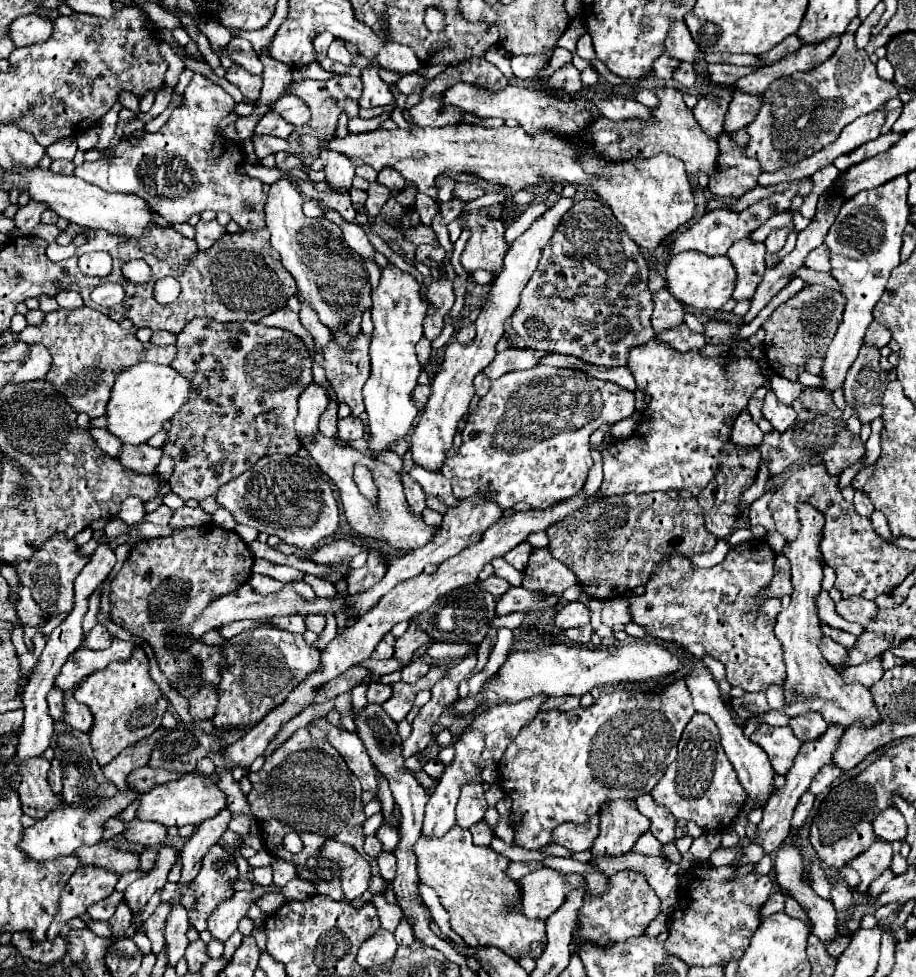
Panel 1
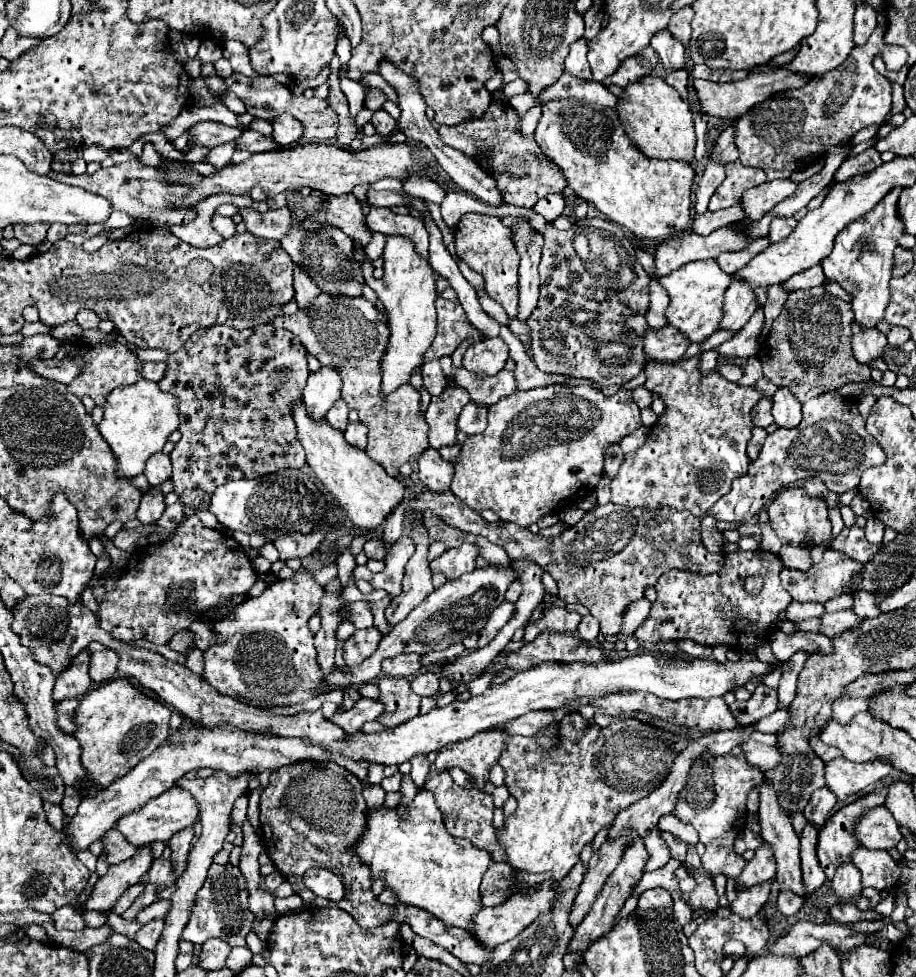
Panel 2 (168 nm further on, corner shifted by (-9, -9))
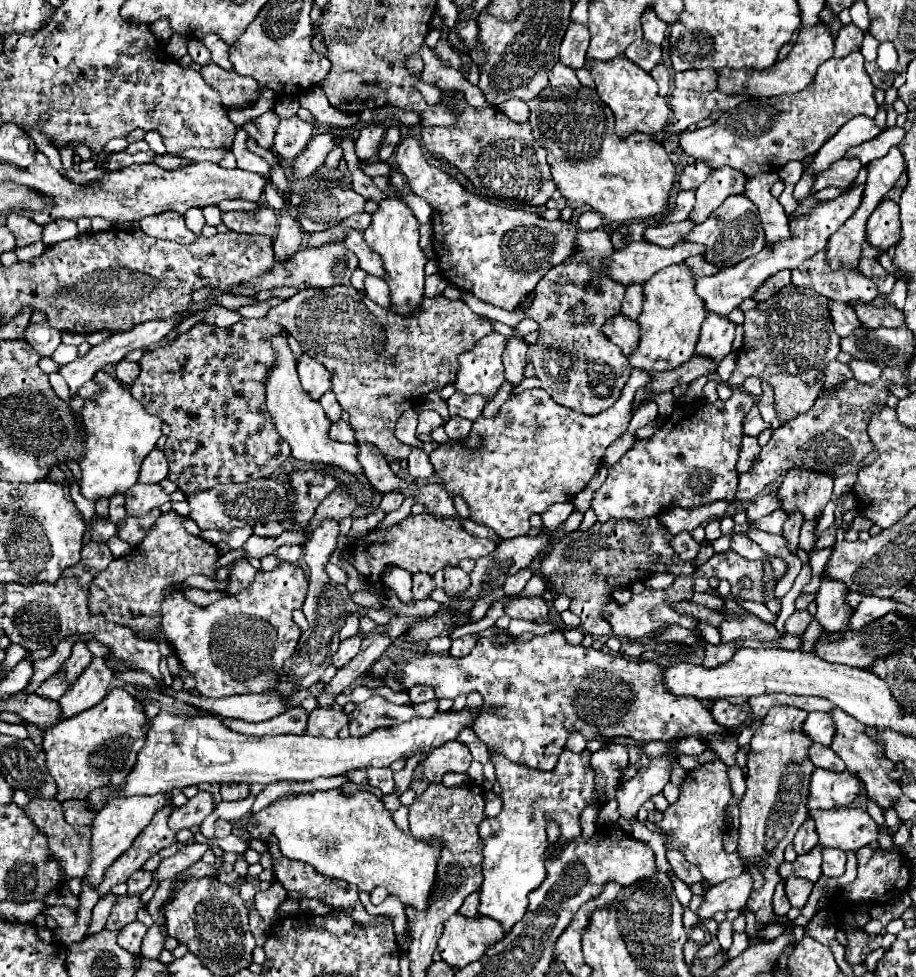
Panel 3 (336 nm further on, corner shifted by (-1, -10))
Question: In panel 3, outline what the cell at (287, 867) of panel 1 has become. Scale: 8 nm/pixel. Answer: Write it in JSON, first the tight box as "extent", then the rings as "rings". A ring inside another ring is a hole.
{"extent":[254,883,287,926],"rings":[[[272,883],[266,891],[258,891],[254,896],[255,907],[267,926],[277,922],[276,910],[281,902],[287,898],[287,892],[281,883]]]}

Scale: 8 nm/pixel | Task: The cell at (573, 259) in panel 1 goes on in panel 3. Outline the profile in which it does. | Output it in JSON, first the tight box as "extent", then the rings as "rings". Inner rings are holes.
{"extent":[525,229,631,415],"rings":[[[603,229],[595,231],[579,231],[577,237],[577,253],[573,259],[565,261],[563,265],[553,267],[535,287],[535,299],[531,307],[525,311],[527,317],[535,319],[541,329],[539,329],[539,341],[531,345],[531,363],[535,365],[535,375],[543,383],[541,387],[557,401],[559,405],[565,405],[567,409],[573,409],[577,413],[585,415],[597,415],[609,405],[621,397],[621,389],[625,387],[625,381],[629,379],[631,365],[629,359],[613,345],[601,331],[599,327],[613,315],[619,313],[619,305],[625,295],[625,285],[609,279],[605,275],[605,263],[603,259],[613,253],[611,237]]]}

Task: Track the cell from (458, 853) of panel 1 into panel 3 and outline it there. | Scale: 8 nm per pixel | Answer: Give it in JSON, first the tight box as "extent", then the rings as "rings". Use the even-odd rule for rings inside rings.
{"extent":[247,789,441,911],"rings":[[[331,789],[313,795],[285,797],[253,813],[247,819],[247,831],[251,839],[265,843],[275,837],[283,857],[305,861],[315,867],[317,873],[353,883],[359,891],[369,893],[383,885],[391,895],[397,895],[403,905],[419,911],[425,911],[429,905],[441,845],[403,835],[383,803],[367,791],[345,795],[341,789]]]}

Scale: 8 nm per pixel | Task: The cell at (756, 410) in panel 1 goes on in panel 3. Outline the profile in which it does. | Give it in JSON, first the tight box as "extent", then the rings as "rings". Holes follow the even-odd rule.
{"extent":[743,405,769,437],"rings":[[[753,405],[751,411],[747,413],[745,421],[743,421],[743,433],[745,433],[745,435],[751,435],[751,437],[757,437],[757,435],[759,435],[761,431],[765,431],[765,429],[769,429],[769,425],[765,425],[763,417],[759,415],[759,409]]]}

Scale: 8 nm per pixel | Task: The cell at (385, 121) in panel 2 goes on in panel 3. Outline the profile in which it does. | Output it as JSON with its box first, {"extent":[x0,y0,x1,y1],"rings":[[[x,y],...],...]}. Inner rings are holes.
{"extent":[355,124,385,161],"rings":[[[370,124],[369,127],[361,129],[359,139],[355,141],[355,153],[357,153],[359,161],[369,161],[369,159],[375,157],[375,153],[379,151],[379,145],[383,141],[385,131],[385,126],[383,125],[382,127],[379,124]],[[371,127],[373,129],[381,129],[381,131],[373,131]],[[367,129],[371,129],[371,131],[367,133]]]}

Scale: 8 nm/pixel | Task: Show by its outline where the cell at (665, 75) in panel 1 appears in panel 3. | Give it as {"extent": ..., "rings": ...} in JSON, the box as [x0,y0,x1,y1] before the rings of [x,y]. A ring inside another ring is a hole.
{"extent":[641,9,667,45],"rings":[[[645,9],[645,13],[641,15],[641,21],[643,21],[643,33],[645,33],[645,39],[653,45],[661,45],[663,37],[665,37],[665,31],[667,31],[667,25],[661,23],[661,19],[653,13],[653,9]]]}

